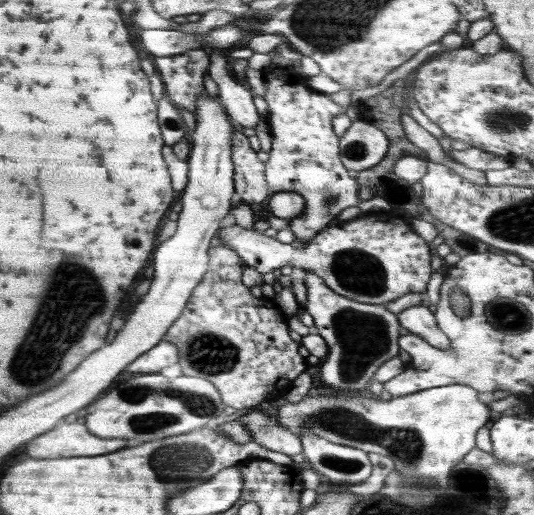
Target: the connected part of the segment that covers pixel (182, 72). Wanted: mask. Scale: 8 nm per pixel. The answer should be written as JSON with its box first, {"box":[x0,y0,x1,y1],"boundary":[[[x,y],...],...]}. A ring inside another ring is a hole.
{"box":[152,48,209,114],"boundary":[[[202,48],[192,49],[182,54],[153,57],[152,62],[162,79],[164,92],[175,106],[197,114],[197,98],[207,96],[204,73],[209,71],[209,54]]]}

